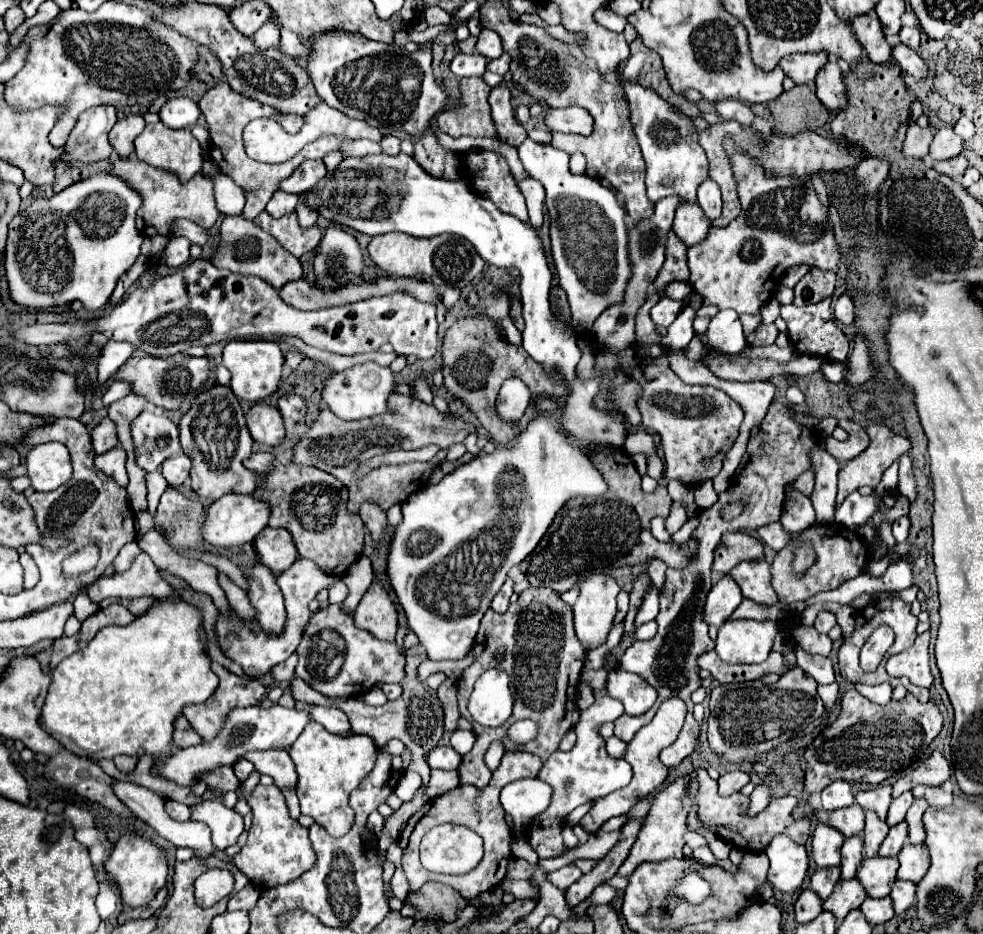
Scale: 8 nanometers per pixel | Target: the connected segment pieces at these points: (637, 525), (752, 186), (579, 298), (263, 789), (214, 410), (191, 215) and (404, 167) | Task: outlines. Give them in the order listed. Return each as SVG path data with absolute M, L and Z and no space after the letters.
M622 448L600 450L594 454L594 464L608 482L608 492L600 498L574 498L554 518L550 530L536 546L536 550L520 564L520 570L528 578L536 578L540 586L548 586L556 592L570 590L580 578L590 574L608 574L612 568L646 564L660 558L670 568L682 570L688 558L696 556L696 540L686 544L658 542L650 532L648 512L654 512L654 504L668 502L666 484L658 484L654 494L646 494L640 488L640 474L628 454Z
M732 136L724 140L724 150L730 158L732 172L738 176L738 198L742 202L742 212L736 220L732 220L726 228L710 228L708 238L696 246L688 248L688 266L692 288L704 298L706 306L716 306L718 310L734 308L738 314L756 314L760 306L772 298L772 290L778 284L780 272L794 264L810 264L822 270L838 272L840 254L834 238L834 230L828 222L828 206L818 198L812 182L798 176L768 176L762 164L742 152Z
M526 138L520 146L520 160L526 172L540 180L546 188L546 208L550 214L550 238L560 288L566 292L572 327L577 333L589 333L594 321L608 306L620 304L628 278L632 276L632 260L628 258L626 210L618 204L612 190L586 174L574 176L568 170L568 154L550 144L538 144Z
M256 786L248 796L238 790L238 800L248 802L252 808L252 826L246 832L246 844L234 856L234 864L242 870L252 884L260 888L272 888L296 880L302 872L310 870L316 862L316 854L308 840L308 828L290 818L284 794L276 786Z
M214 386L196 396L192 408L180 420L180 442L184 454L192 458L190 486L200 498L216 500L224 494L252 494L256 490L256 474L242 464L252 454L254 440L230 386Z
M112 160L106 170L116 174L118 178L124 178L124 182L128 182L128 186L132 186L132 190L140 194L142 206L136 216L136 224L144 236L156 236L156 232L168 236L170 222L176 218L188 218L204 228L212 228L214 222L218 220L212 180L204 178L202 174L196 174L192 180L182 184L174 174L168 174L160 168L152 168L140 160Z
M364 156L346 158L332 176L326 176L314 190L308 192L306 202L324 218L364 232L368 236L386 232L404 232L416 238L432 238L438 234L456 234L472 242L478 254L492 266L520 270L520 300L526 328L522 330L524 350L546 370L562 374L570 388L576 376L580 350L576 336L564 322L558 322L550 308L552 272L548 268L542 240L536 228L520 222L512 214L504 214L488 198L476 196L462 180L442 180L424 172L412 156Z

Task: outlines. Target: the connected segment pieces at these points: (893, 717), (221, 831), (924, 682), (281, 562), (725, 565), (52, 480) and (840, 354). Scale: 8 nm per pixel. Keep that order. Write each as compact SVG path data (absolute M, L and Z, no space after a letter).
M848 690L842 694L842 710L836 722L828 724L800 756L800 766L804 770L804 788L808 794L818 794L834 780L880 784L890 776L898 776L904 770L910 770L924 756L930 742L940 734L940 730L942 714L934 702L922 704L908 692L900 702L890 700L886 706L878 706L868 698L860 696L856 690Z
M202 802L198 806L192 806L192 820L200 820L210 826L212 840L220 850L232 846L244 832L242 816L226 808L222 802Z
M924 632L916 638L916 642L908 650L890 656L886 662L888 674L906 676L912 684L920 688L930 688L934 678L928 666L928 642L930 642L930 632Z
M264 528L256 538L254 538L254 548L260 558L260 562L270 568L274 574L280 574L292 566L296 560L296 546L286 534L286 530L276 530L276 528Z
M728 532L722 536L720 546L716 546L712 570L718 574L730 572L736 564L744 560L760 560L762 544L748 532Z
M48 442L30 448L26 454L26 470L34 490L50 492L62 486L72 476L70 452L60 442Z
M824 298L812 306L800 306L800 308L794 304L782 306L782 318L788 324L788 336L790 336L794 350L798 350L800 354L822 356L832 362L844 362L850 346L848 346L848 338L844 336L844 332L836 326L836 320L830 310L830 302L832 302L830 298Z

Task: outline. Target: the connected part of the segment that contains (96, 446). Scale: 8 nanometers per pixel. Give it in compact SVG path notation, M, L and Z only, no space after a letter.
M104 418L98 424L98 428L92 430L90 436L92 436L92 450L94 450L94 454L104 454L104 452L112 450L116 446L116 442L118 442L116 426L112 424L110 418Z

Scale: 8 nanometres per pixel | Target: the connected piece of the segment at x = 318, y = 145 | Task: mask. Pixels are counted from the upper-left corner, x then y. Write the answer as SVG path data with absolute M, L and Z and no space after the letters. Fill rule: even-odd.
M218 82L212 90L208 90L204 94L204 98L200 100L198 106L200 106L200 110L202 110L202 114L204 114L206 122L208 122L208 132L212 136L212 150L210 150L212 160L218 164L222 174L230 176L246 192L246 206L242 210L242 218L246 218L246 220L254 220L266 208L266 204L278 190L278 184L284 178L288 178L304 160L308 160L308 158L318 158L320 160L320 158L324 158L324 154L328 154L332 150L338 150L340 144L346 140L342 136L322 136L316 142L312 142L312 146L304 146L304 150L300 154L296 154L294 158L290 158L290 160L286 160L282 164L262 164L262 162L256 162L256 160L248 158L246 152L244 152L244 142L242 142L244 126L254 118L272 118L286 132L294 131L294 129L298 129L299 121L303 121L302 116L278 113L276 110L272 110L270 106L264 106L264 104L252 100L252 98L246 98L246 96L234 92L228 86L228 82ZM292 121L298 121L298 123Z

